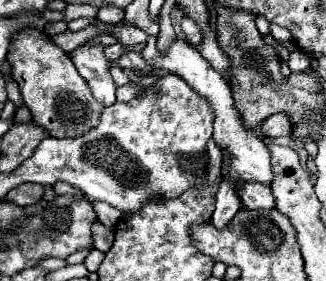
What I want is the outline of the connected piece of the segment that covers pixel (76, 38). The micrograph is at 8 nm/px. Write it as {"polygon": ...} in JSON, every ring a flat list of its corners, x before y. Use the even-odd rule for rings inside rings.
{"polygon":[[99,24,99,26,87,26,87,28,83,28,83,30,79,30,79,32,63,32,63,34,59,34,59,36,51,36,51,40,55,42,55,44,59,44,67,54,69,52,73,52,75,50,75,46,79,44,83,44,85,40,89,40,89,38,93,38,93,36,97,36,97,34,105,34,105,30,109,28,109,24]]}

